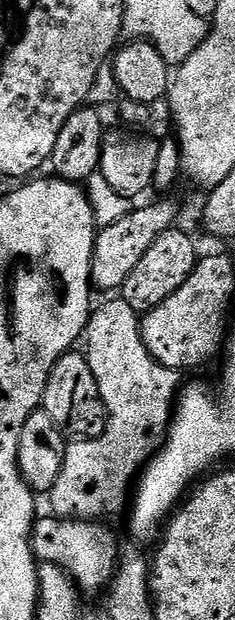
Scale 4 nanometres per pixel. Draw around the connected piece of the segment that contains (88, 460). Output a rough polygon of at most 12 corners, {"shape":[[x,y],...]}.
{"shape":[[123,297],[89,318],[84,354],[107,427],[67,444],[59,518],[128,501],[182,387]]}

